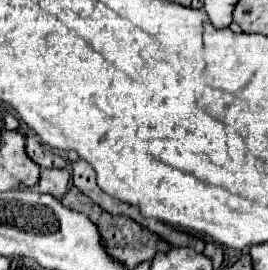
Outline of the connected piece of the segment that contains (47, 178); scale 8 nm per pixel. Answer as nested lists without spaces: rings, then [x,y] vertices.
[[[43,170],[41,172],[41,180],[37,184],[35,190],[39,190],[39,194],[51,194],[57,200],[63,200],[65,192],[67,192],[67,184],[69,184],[69,172],[67,170]]]

